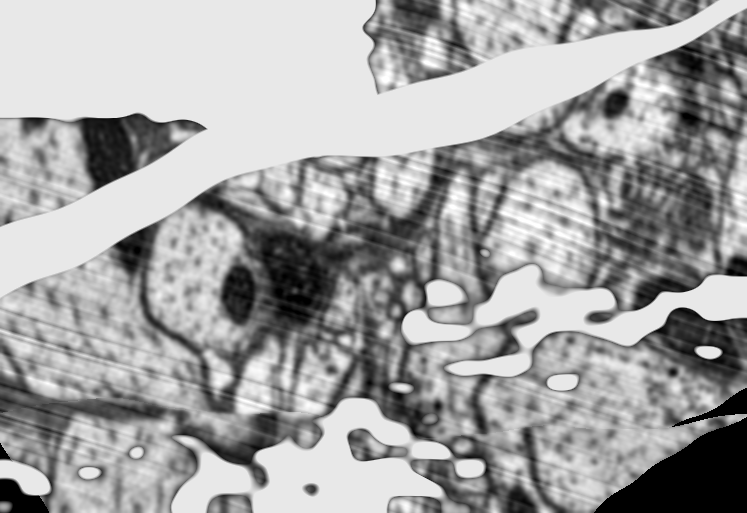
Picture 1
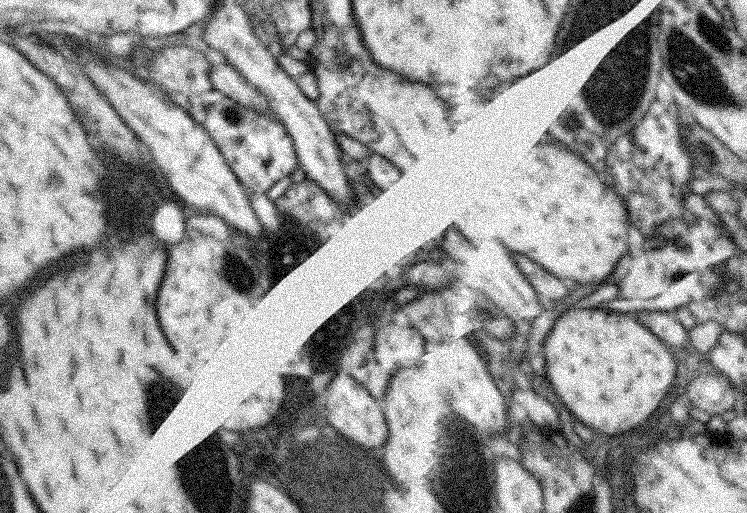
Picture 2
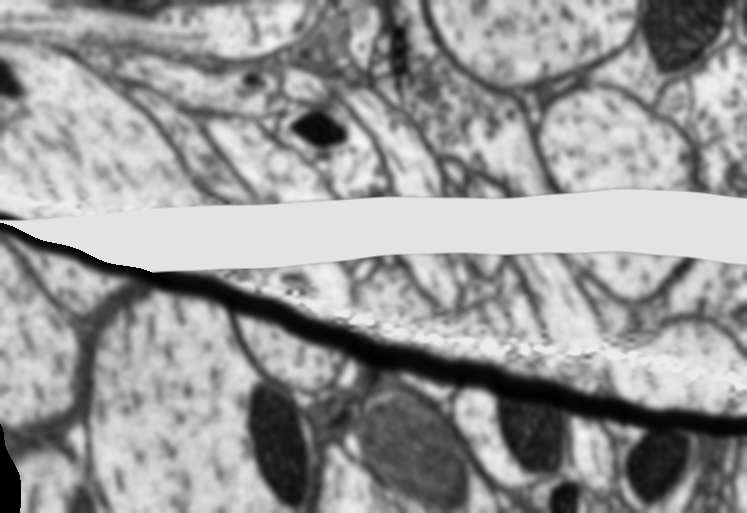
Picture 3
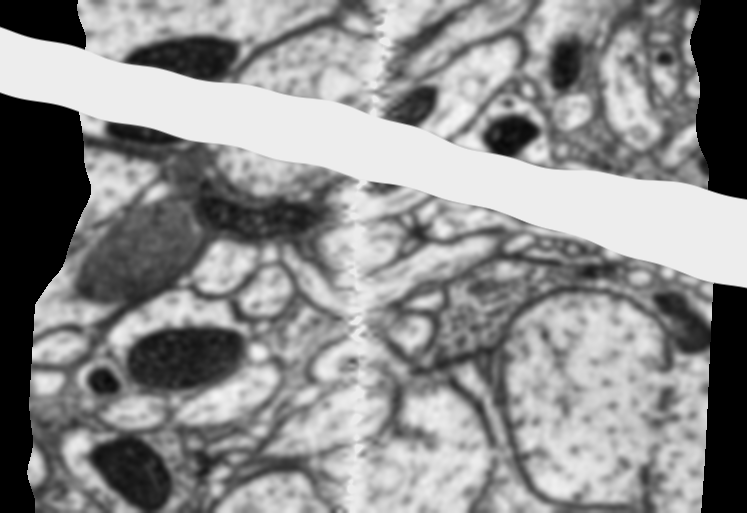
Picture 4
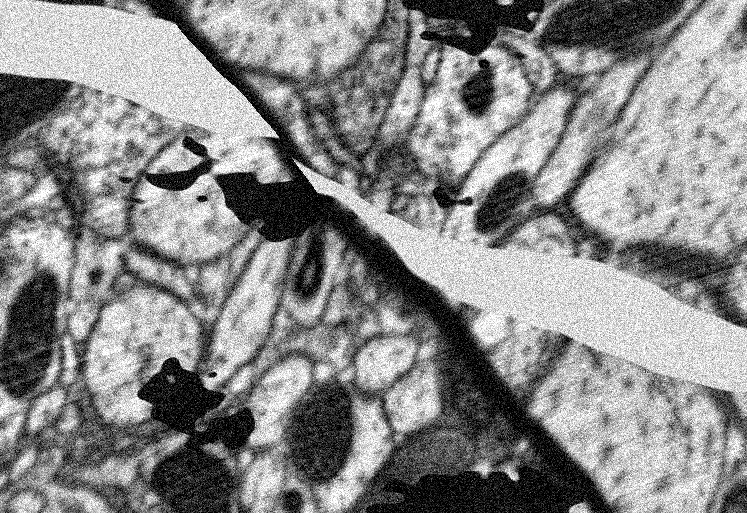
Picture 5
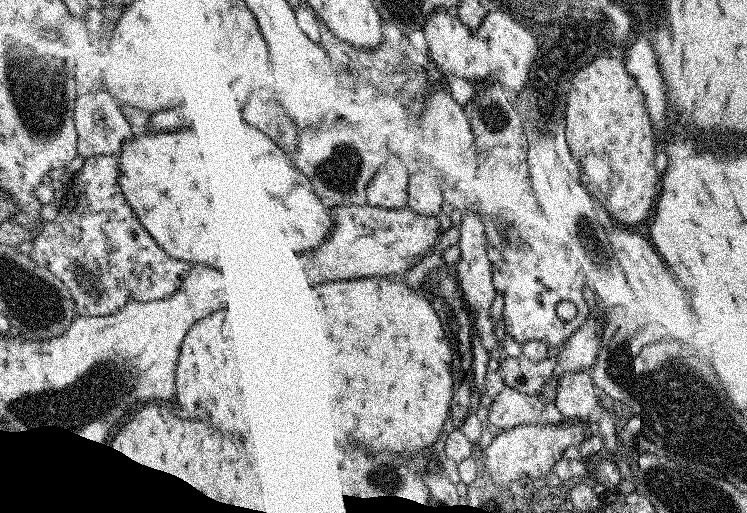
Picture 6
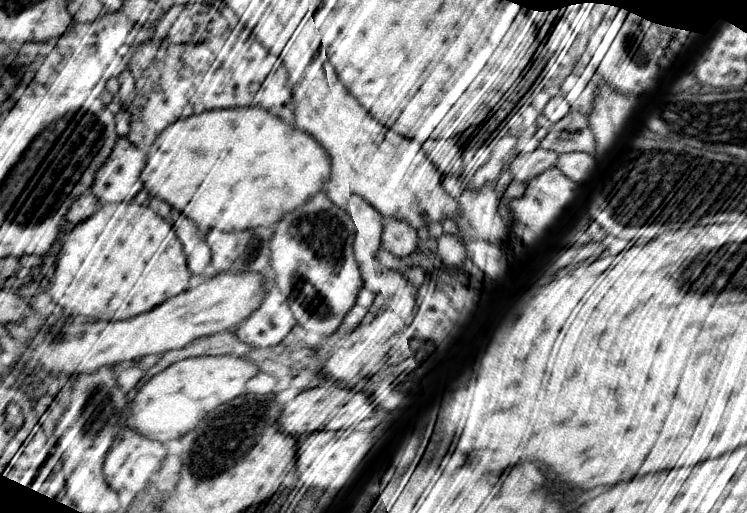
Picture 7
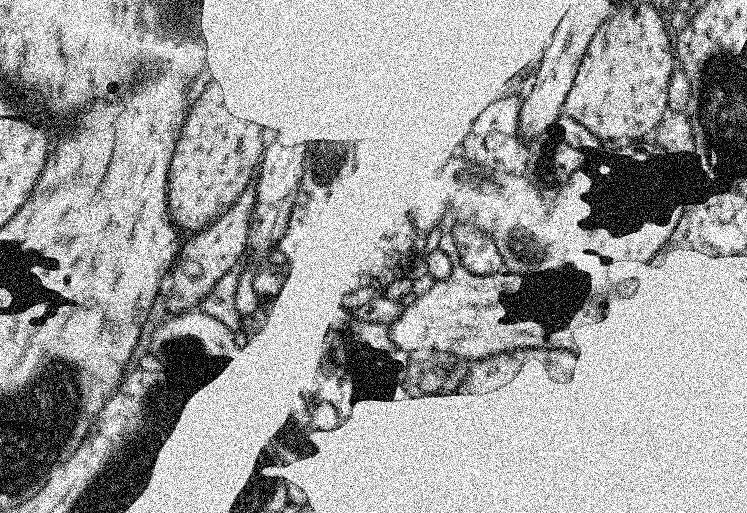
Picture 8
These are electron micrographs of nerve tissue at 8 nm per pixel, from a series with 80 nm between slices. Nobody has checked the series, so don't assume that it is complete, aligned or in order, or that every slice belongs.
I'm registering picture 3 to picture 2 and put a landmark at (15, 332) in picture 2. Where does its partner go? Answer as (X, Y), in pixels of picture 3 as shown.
(82, 346)

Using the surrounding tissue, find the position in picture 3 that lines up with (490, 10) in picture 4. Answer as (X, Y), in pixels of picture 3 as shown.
(199, 156)

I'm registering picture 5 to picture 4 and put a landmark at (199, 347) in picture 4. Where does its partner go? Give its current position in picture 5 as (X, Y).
(335, 412)

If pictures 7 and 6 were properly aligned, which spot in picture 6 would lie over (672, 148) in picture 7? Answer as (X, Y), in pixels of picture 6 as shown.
(663, 451)

